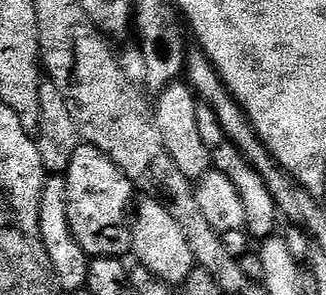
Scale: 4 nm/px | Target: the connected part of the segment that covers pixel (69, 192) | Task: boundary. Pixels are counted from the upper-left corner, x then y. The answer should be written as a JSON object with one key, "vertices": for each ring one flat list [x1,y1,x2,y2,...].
{"vertices":[[81,144,78,152,74,152,74,160,70,160,66,175,66,209,74,240,78,240,78,244,82,244,82,248,92,258,127,259,132,254,132,227,129,219,124,219,124,213,127,210,129,213,134,202,132,194,134,195,134,187,131,180,98,148]]}

